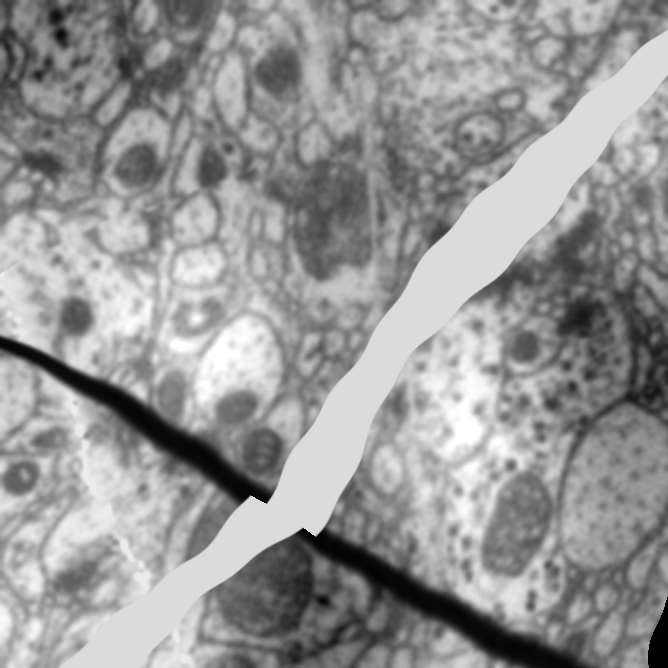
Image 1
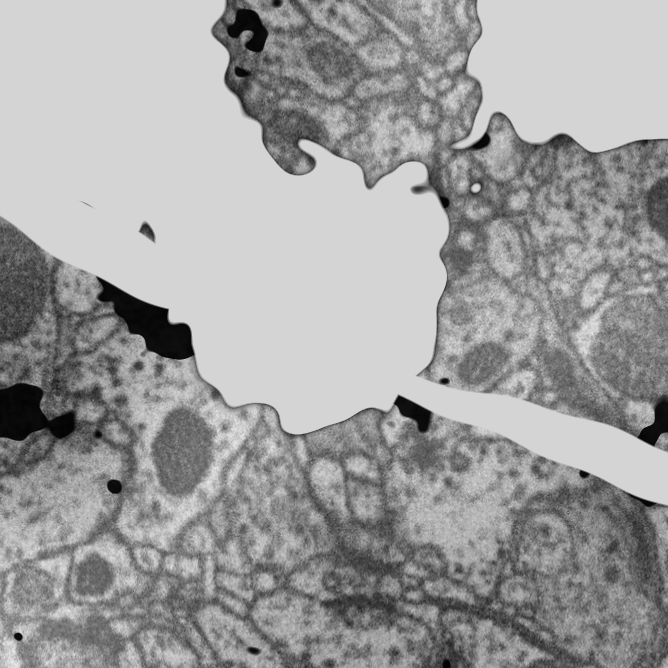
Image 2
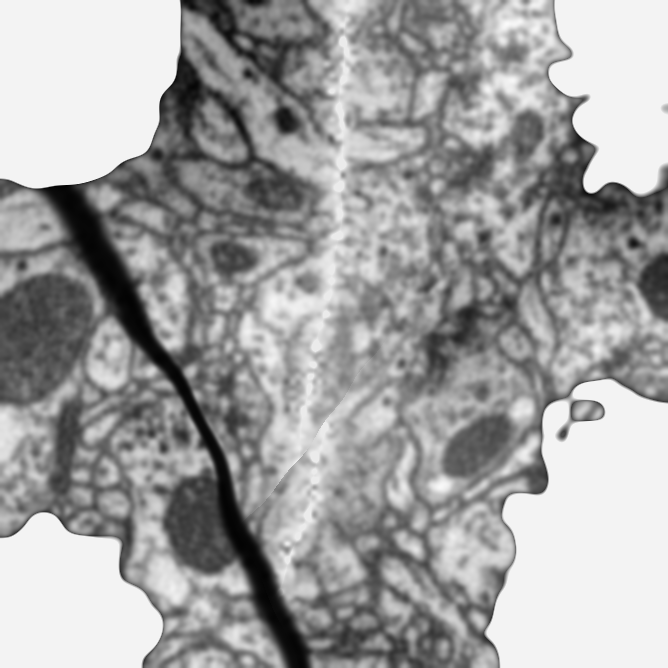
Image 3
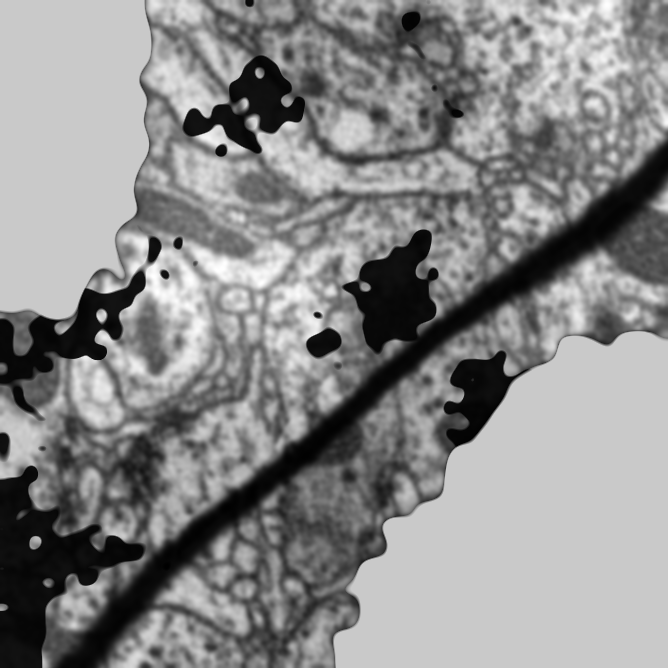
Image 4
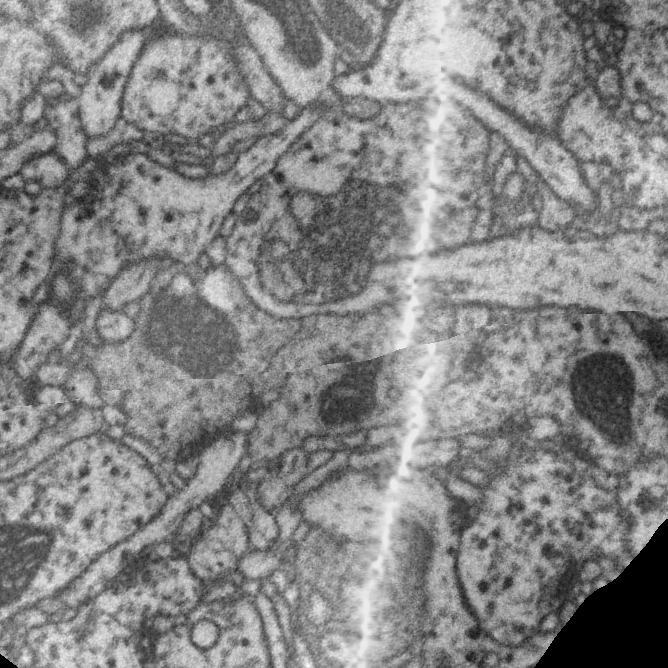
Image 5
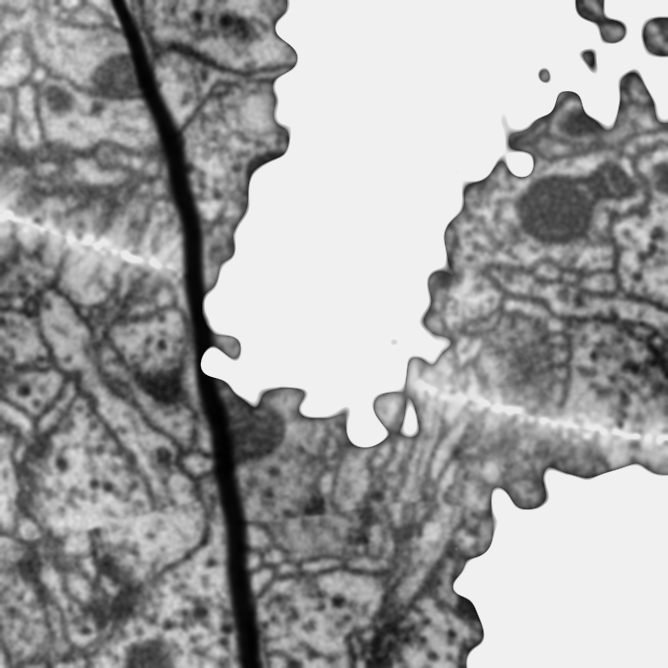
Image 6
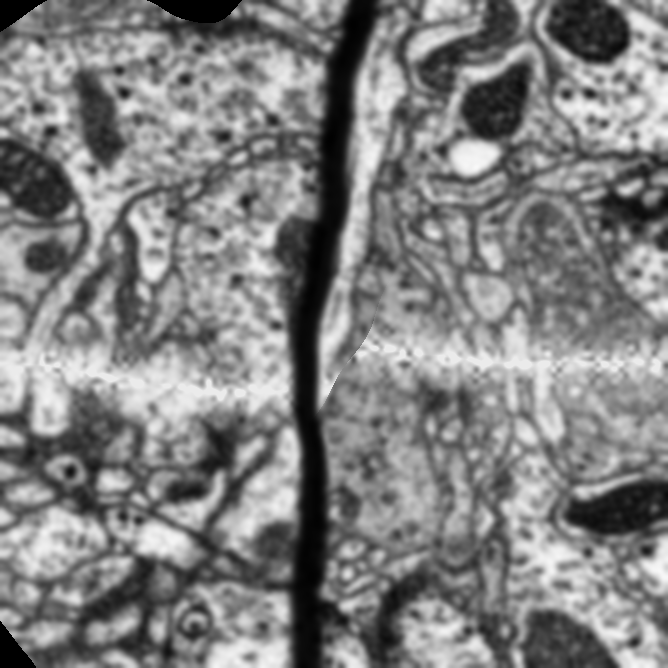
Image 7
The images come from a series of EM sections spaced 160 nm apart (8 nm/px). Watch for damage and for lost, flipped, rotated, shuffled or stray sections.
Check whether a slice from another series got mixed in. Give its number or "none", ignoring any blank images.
1

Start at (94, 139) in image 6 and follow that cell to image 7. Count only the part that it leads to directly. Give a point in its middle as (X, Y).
(6, 316)

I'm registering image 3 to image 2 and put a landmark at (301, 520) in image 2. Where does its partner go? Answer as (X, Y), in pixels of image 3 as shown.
(304, 563)

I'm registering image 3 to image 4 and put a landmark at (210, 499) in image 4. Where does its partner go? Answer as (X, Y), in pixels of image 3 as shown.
(198, 467)

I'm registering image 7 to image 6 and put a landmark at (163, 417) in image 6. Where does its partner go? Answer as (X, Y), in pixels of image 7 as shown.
(268, 549)

